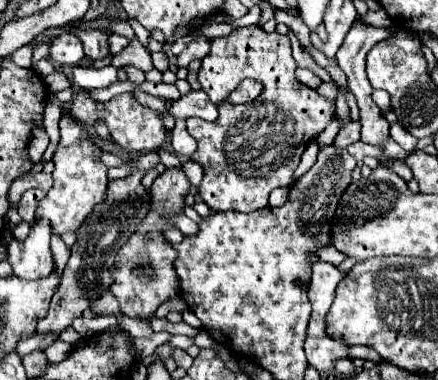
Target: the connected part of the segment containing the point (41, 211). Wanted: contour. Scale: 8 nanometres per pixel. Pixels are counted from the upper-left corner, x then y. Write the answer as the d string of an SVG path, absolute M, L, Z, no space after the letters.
M69 113L61 115L59 133L61 141L53 155L53 187L39 203L37 219L49 219L53 233L63 235L67 231L77 231L93 207L103 201L107 191L107 167L101 163L101 149L95 147L89 139L85 125L77 125Z

